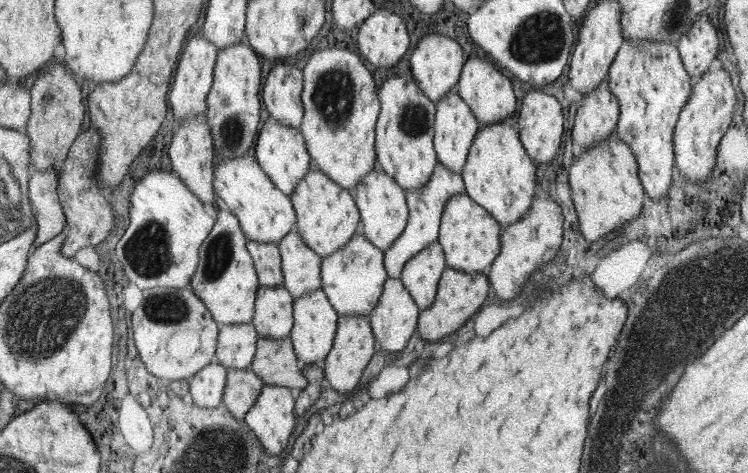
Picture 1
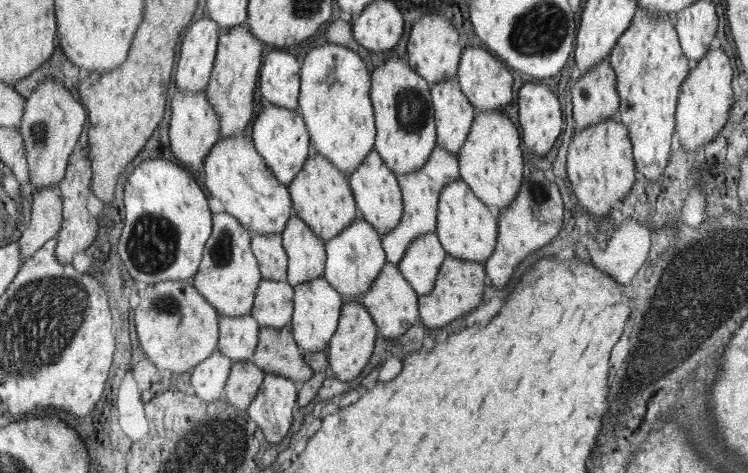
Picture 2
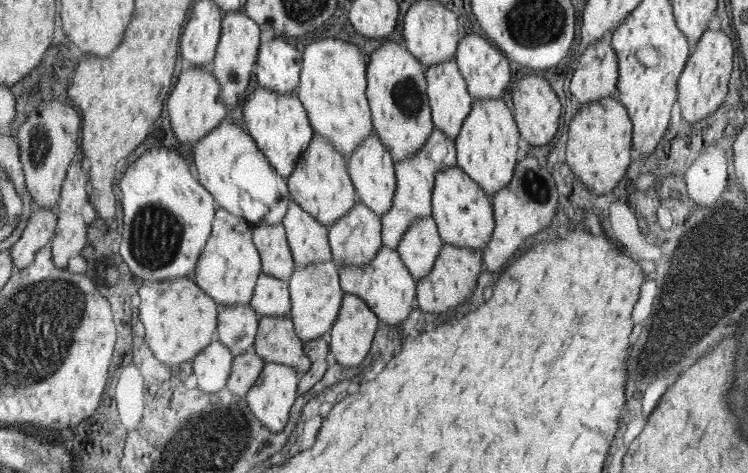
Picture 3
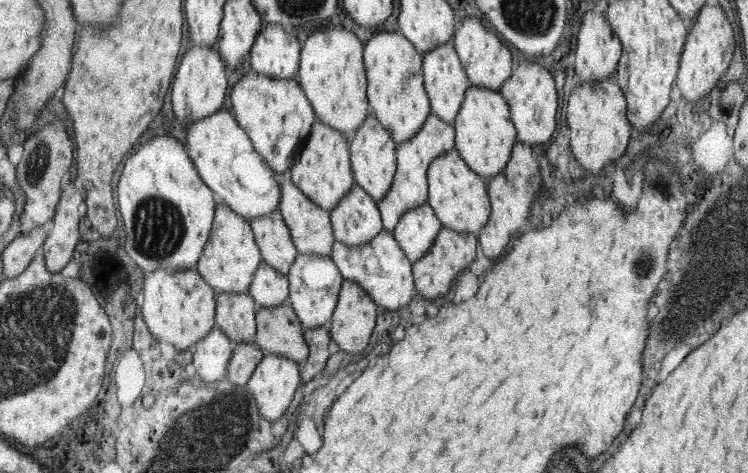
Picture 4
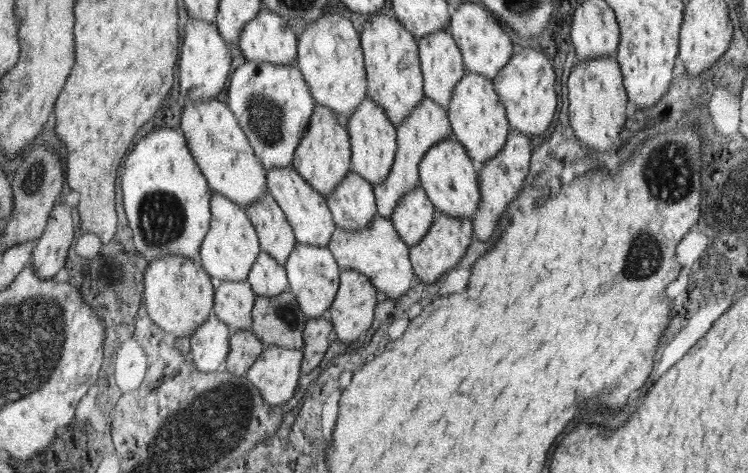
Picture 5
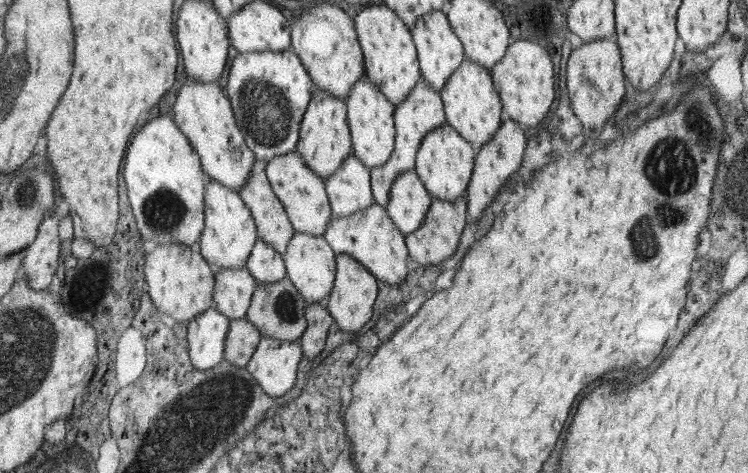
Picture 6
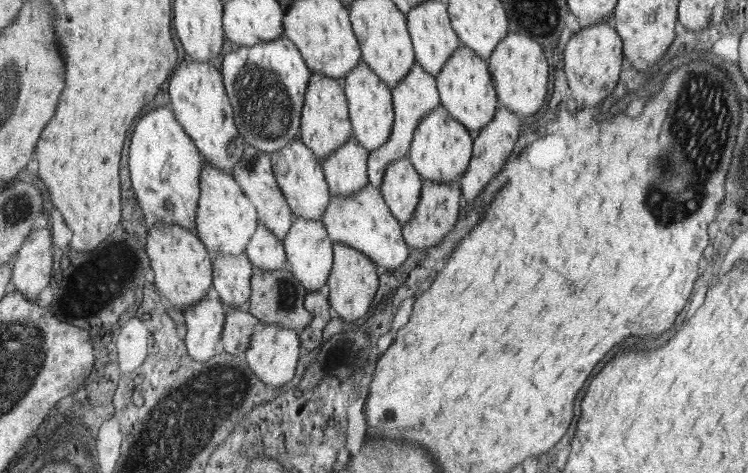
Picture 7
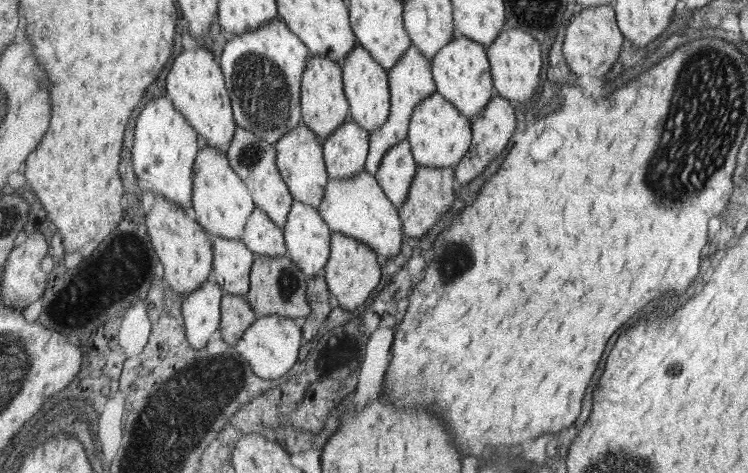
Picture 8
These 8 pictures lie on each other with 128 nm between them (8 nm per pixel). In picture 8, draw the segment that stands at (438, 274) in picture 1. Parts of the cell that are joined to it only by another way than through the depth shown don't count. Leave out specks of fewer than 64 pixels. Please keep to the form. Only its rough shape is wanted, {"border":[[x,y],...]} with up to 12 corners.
{"border":[[406,138],[386,151],[375,176],[385,195],[406,203],[417,163]]}

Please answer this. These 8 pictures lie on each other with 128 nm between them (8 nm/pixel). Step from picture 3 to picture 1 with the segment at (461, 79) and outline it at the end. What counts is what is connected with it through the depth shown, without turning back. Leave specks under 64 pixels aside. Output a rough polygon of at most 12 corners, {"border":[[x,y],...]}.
{"border":[[457,88],[438,101],[438,160],[461,173],[481,124]]}

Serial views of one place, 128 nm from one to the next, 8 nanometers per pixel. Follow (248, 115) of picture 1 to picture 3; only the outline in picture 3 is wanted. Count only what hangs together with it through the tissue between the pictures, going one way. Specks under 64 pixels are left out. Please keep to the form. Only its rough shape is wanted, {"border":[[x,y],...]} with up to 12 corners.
{"border":[[228,11],[211,65],[230,112],[250,84],[260,28]]}

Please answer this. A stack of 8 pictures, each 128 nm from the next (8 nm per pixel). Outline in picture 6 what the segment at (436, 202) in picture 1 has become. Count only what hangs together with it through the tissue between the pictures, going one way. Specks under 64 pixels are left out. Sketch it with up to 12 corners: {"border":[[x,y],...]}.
{"border":[[424,77],[394,113],[396,146],[371,172],[386,207],[394,179],[415,169],[418,147],[448,122],[441,93]]}

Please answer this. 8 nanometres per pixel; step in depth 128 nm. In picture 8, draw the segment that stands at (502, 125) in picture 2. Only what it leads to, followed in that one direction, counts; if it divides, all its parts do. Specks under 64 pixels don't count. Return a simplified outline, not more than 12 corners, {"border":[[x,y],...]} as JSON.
{"border":[[460,34],[432,60],[438,93],[470,120],[492,99],[482,43]]}

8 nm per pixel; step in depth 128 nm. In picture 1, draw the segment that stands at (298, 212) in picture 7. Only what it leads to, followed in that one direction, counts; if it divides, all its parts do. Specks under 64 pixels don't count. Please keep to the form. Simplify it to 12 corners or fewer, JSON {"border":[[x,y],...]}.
{"border":[[299,230],[279,244],[284,285],[294,299],[321,288],[323,259]]}

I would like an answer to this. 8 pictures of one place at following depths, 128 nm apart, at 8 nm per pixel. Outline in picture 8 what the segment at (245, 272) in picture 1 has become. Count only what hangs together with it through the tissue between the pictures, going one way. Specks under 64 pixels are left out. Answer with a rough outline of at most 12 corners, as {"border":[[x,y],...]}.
{"border":[[227,153],[194,161],[191,214],[207,234],[241,240],[255,204]]}

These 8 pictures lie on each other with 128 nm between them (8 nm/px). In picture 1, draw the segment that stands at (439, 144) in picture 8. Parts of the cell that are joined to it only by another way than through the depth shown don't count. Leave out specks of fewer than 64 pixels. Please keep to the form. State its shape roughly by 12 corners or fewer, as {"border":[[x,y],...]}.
{"border":[[465,191],[450,197],[437,239],[448,266],[490,272],[500,224]]}

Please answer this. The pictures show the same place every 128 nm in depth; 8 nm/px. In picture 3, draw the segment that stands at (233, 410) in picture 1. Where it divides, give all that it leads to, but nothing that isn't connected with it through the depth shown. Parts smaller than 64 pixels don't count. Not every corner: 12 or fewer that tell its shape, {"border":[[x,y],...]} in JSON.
{"border":[[253,349],[234,357],[227,390],[246,398],[266,362]]}

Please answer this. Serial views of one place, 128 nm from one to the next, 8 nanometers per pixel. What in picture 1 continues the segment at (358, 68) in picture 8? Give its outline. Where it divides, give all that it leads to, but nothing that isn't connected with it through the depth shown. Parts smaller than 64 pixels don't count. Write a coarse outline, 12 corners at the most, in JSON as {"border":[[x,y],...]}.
{"border":[[384,169],[362,177],[354,200],[367,240],[388,249],[409,222],[405,189]]}

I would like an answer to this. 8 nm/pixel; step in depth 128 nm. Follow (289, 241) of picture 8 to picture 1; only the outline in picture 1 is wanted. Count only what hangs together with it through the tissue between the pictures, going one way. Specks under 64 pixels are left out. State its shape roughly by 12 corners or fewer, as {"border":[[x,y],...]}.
{"border":[[320,288],[293,299],[293,341],[303,364],[333,348],[338,312]]}

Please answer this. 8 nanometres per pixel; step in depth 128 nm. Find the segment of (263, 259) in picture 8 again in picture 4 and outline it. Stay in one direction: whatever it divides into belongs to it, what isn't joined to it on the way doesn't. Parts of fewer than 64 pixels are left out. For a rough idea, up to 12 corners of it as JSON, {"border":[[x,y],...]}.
{"border":[[288,301],[257,309],[263,352],[306,361],[302,323]]}

